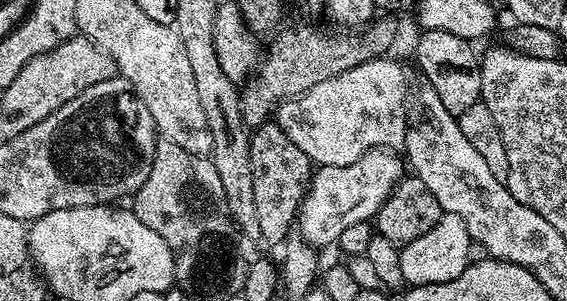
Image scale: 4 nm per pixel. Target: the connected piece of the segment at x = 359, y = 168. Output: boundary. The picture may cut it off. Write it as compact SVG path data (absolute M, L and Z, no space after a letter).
M388 148L366 152L354 164L322 166L313 173L308 193L298 213L298 234L313 248L339 243L342 231L350 224L375 219L390 192L405 177L406 162Z

